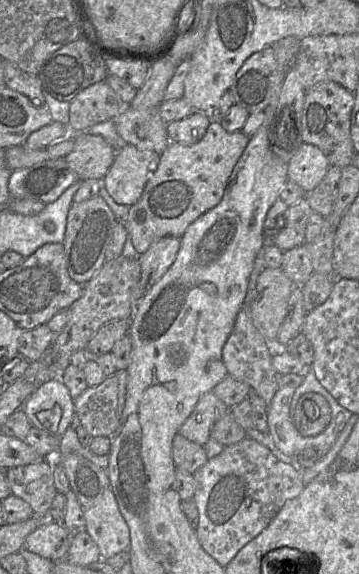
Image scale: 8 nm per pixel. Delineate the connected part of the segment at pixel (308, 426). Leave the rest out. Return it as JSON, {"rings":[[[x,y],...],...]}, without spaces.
{"rings":[[[308,392],[300,397],[293,415],[293,422],[302,436],[320,434],[330,420],[330,405],[321,394]]]}

